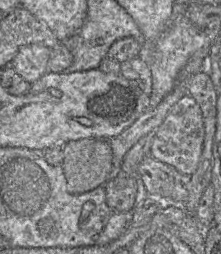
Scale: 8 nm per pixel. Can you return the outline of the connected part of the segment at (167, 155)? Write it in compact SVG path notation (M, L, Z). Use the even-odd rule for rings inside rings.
M184 95L173 105L161 125L155 130L149 156L173 167L181 174L191 176L198 167L204 134L203 116L199 105L190 95Z

